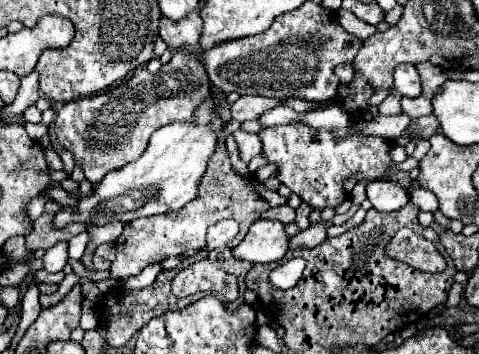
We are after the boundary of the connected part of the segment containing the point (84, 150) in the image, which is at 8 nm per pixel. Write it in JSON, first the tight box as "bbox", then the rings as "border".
{"bbox":[53,51,211,183],"border":[[[173,51],[171,61],[155,75],[143,67],[115,89],[65,103],[53,121],[53,133],[57,141],[75,155],[75,161],[81,163],[83,169],[91,169],[91,183],[99,183],[107,171],[135,161],[147,147],[153,131],[173,121],[193,119],[195,107],[209,97],[211,83],[199,59],[189,51]]]}

